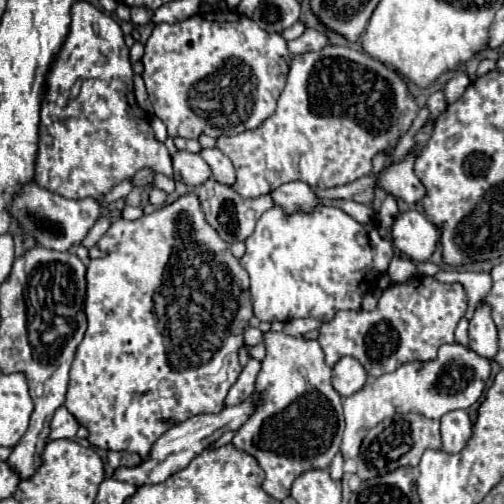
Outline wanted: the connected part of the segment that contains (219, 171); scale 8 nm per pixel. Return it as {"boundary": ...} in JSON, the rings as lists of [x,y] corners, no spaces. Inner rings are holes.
{"boundary":[[[213,147],[213,149],[201,149],[199,155],[207,161],[207,165],[213,171],[213,177],[219,183],[225,183],[225,185],[233,185],[235,183],[235,167],[233,167],[233,163],[217,147]]]}

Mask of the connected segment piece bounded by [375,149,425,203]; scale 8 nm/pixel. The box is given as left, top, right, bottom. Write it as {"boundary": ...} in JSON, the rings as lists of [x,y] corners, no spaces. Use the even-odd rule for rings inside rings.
{"boundary":[[[411,149],[399,163],[389,163],[387,169],[377,175],[375,187],[381,187],[385,193],[393,195],[395,199],[403,199],[405,203],[417,203],[425,195],[425,187],[415,177],[413,163],[415,155]]]}

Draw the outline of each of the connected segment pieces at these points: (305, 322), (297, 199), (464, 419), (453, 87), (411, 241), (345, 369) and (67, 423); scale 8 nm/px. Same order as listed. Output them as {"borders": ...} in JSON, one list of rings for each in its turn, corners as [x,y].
{"borders":[[[[307,317],[307,319],[291,319],[285,323],[285,333],[293,335],[293,337],[301,337],[309,331],[319,329],[323,321],[317,318]]],[[[289,181],[271,191],[271,199],[287,215],[291,213],[311,213],[319,205],[319,197],[305,181]]],[[[451,411],[441,417],[441,441],[447,453],[459,453],[471,437],[471,419],[467,411]]],[[[465,71],[457,73],[457,75],[445,85],[445,89],[443,89],[443,93],[445,93],[445,97],[447,97],[447,103],[455,103],[455,99],[459,99],[459,97],[463,95],[463,91],[467,89],[469,83],[471,83],[471,81],[469,81],[469,75],[467,75]]],[[[407,211],[395,217],[391,241],[401,253],[411,257],[411,261],[421,263],[433,255],[439,241],[439,231],[423,213]]],[[[341,357],[333,365],[333,387],[341,397],[353,395],[367,381],[363,365],[355,357]]],[[[59,407],[57,413],[55,413],[55,417],[53,417],[53,421],[51,421],[51,435],[49,435],[49,439],[51,441],[63,439],[63,437],[65,439],[73,439],[75,433],[77,433],[77,429],[79,429],[79,423],[69,413],[69,409],[67,407]]]]}

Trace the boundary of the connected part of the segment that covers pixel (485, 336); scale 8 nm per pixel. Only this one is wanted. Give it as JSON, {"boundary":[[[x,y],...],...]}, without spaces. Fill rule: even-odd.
{"boundary":[[[481,303],[477,305],[473,319],[469,321],[469,347],[487,359],[493,359],[497,341],[497,327],[491,319],[491,307],[487,303]]]}

